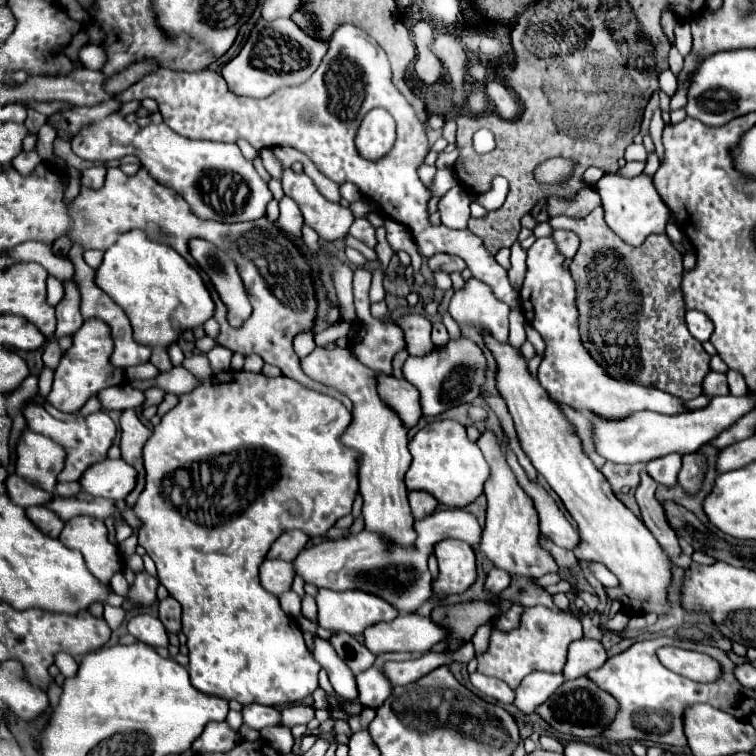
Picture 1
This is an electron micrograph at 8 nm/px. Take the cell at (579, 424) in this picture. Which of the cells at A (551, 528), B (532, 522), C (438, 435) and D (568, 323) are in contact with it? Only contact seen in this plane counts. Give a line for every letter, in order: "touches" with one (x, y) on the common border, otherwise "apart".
A: apart
B: apart
C: apart
D: touches (571, 406)

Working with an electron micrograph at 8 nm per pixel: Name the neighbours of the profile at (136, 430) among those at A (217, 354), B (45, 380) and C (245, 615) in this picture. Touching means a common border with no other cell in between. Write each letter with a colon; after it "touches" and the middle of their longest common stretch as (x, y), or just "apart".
A: apart
B: apart
C: touches (143, 447)

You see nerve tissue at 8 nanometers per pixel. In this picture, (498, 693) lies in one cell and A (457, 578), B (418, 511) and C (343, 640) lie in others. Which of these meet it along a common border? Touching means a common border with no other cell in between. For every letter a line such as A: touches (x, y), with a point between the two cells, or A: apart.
A: apart
B: apart
C: apart

